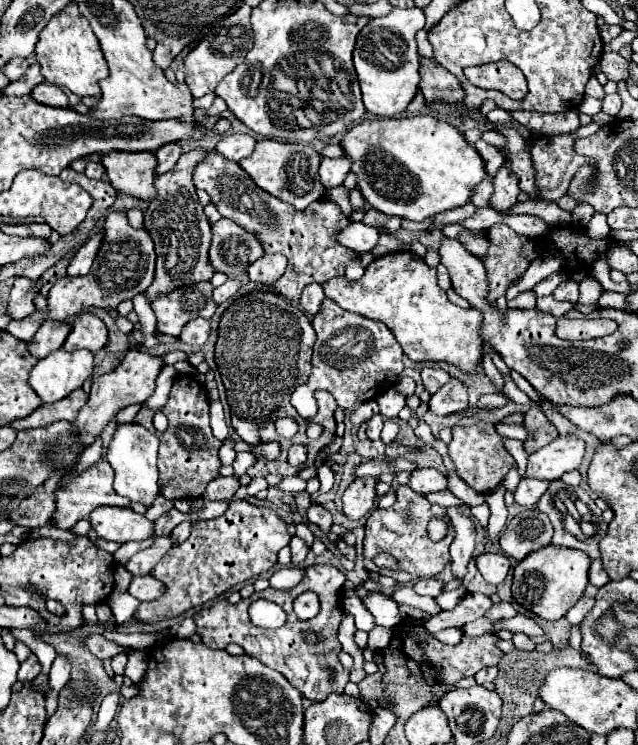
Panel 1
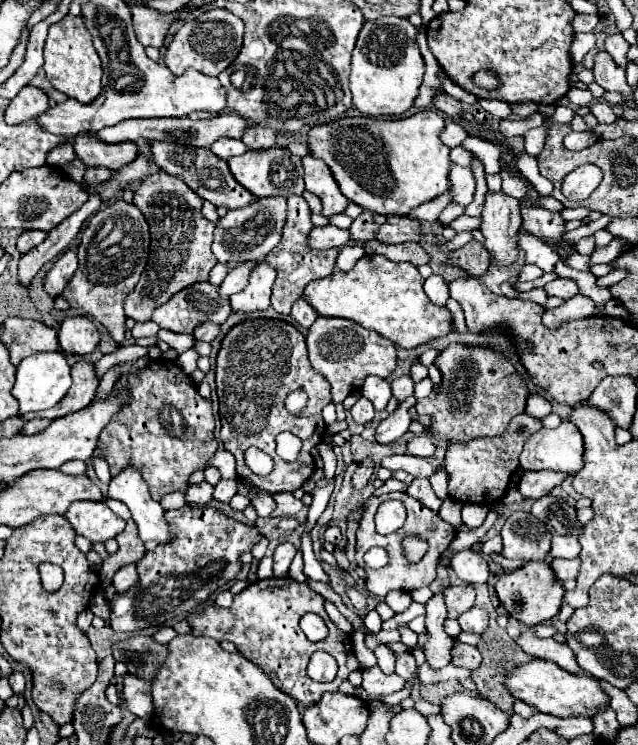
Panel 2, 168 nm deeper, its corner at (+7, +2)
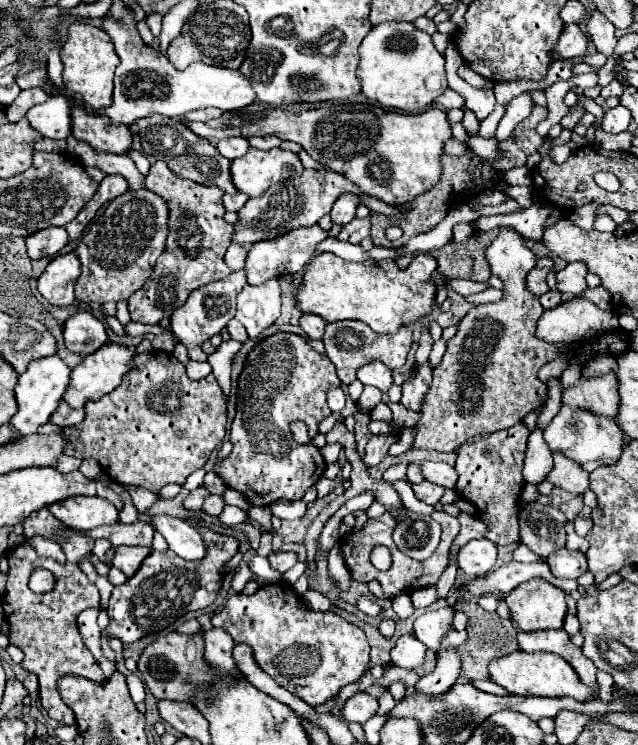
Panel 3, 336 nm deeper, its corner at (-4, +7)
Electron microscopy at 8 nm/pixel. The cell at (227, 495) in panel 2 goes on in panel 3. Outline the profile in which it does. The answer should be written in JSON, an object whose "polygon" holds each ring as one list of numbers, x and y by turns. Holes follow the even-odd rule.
{"polygon":[[210,495,202,505,202,513,212,515,212,517,218,517,222,513,222,509,224,509,224,501,220,495]]}

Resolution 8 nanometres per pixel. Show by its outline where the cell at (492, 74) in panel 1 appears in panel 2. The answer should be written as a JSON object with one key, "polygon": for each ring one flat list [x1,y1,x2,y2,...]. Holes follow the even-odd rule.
{"polygon":[[483,70,483,72,473,74,473,84,479,88,485,88,485,90,495,90,501,86,501,80,493,70]]}

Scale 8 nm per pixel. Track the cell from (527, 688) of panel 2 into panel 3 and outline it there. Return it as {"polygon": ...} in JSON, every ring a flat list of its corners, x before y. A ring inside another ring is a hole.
{"polygon":[[514,651,510,655,492,659,488,663,488,675,490,681,498,683,500,687,508,689,514,695,534,695,534,697,574,697,580,701,586,701,592,697,592,691,580,683,580,677,572,671,572,667,560,659,560,655,552,653,524,653]]}

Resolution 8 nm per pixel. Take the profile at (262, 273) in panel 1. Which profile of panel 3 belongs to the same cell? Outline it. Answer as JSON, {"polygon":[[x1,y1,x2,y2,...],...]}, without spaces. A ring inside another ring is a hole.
{"polygon":[[270,279,264,285,246,285,238,295,236,319,246,327,250,339,264,337,266,329,280,317,280,285]]}

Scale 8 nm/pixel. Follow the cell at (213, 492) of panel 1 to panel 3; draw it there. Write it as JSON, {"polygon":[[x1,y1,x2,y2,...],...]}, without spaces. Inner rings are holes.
{"polygon":[[198,487,196,491,190,491,190,493,186,495,182,507,188,509,188,511,198,511,198,509,202,507,202,503,204,503,206,497,208,497,208,491,206,491,204,487]]}

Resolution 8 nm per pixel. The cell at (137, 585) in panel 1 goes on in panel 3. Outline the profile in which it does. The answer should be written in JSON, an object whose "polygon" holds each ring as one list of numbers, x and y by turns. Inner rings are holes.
{"polygon":[[116,547,116,555,112,559,112,565,118,567,126,577,132,577,142,561,150,555,150,547]]}

